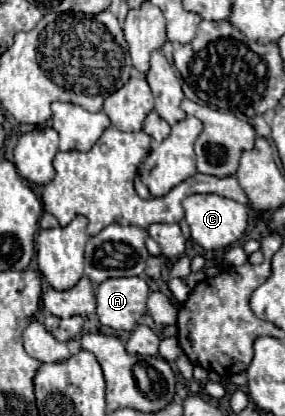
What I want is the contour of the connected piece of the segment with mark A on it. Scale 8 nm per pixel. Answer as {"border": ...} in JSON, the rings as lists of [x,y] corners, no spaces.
{"border":[[[107,278],[95,288],[97,316],[113,330],[133,330],[145,314],[149,286],[143,278]]]}

